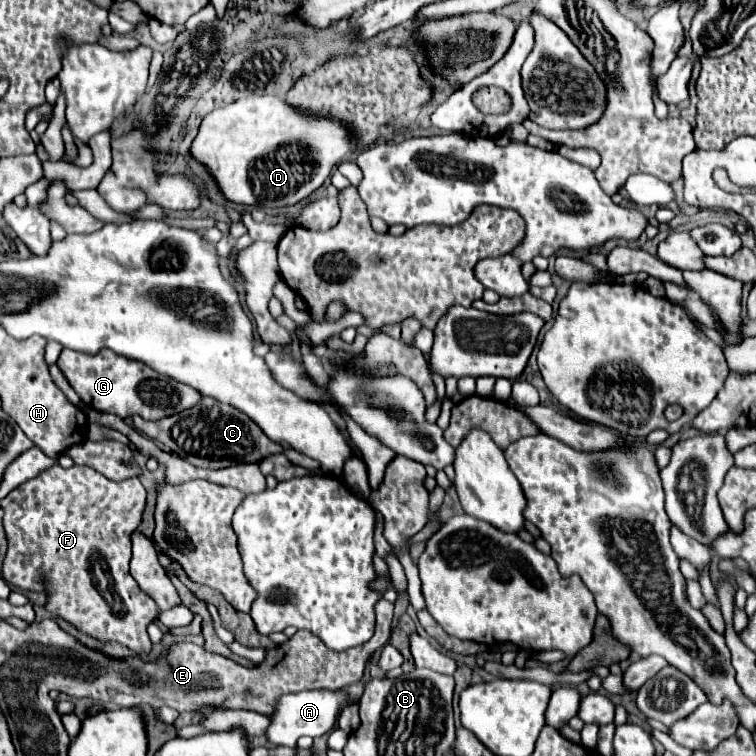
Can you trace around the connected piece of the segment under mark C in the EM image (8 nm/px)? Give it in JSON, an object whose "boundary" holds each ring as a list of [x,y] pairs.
{"boundary":[[[201,398],[201,402],[189,408],[185,416],[173,414],[157,422],[133,416],[133,426],[139,432],[147,434],[149,438],[165,444],[167,448],[171,448],[171,452],[179,454],[197,468],[227,468],[235,464],[257,464],[263,458],[271,454],[281,454],[285,450],[281,444],[271,442],[263,434],[263,430],[259,430],[259,426],[251,422],[251,418],[247,418],[243,412],[213,398]]]}

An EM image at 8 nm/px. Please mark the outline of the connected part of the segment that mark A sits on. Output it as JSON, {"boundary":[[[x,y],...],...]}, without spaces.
{"boundary":[[[303,690],[303,692],[297,692],[297,694],[281,696],[279,704],[277,704],[277,710],[271,716],[273,722],[267,728],[267,738],[271,742],[275,742],[277,746],[295,748],[297,740],[301,736],[317,738],[317,736],[323,736],[323,734],[331,732],[335,722],[337,722],[337,716],[351,702],[355,702],[355,698],[351,698],[347,694],[347,690]]]}

